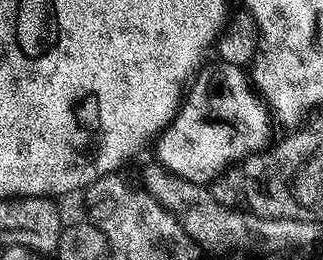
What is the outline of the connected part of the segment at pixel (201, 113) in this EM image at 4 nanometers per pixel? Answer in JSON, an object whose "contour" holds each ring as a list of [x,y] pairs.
{"contour":[[[212,61],[212,65],[204,64],[196,72],[174,119],[153,145],[166,172],[204,187],[228,172],[231,161],[242,163],[262,153],[273,141],[273,114],[253,88],[244,66]]]}

